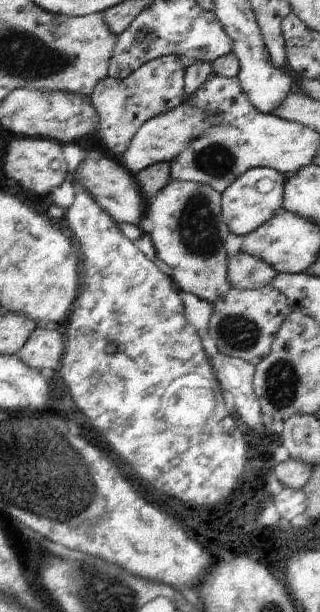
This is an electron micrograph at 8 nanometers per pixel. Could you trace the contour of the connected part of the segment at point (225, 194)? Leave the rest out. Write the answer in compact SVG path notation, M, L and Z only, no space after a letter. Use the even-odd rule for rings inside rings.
M254 168L242 173L238 179L234 179L228 187L221 193L221 210L224 221L230 232L234 235L248 235L256 227L264 225L270 217L278 214L282 210L282 195L284 195L284 183L287 175L272 168ZM260 179L270 179L273 189L268 193L258 191L256 183Z

